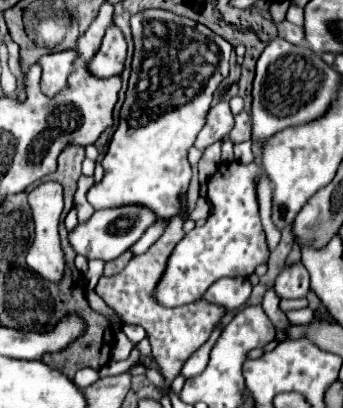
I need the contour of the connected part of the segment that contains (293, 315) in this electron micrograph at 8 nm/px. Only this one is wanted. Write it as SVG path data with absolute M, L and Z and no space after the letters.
M304 308L304 310L288 310L286 316L288 316L288 320L290 320L292 324L298 326L298 324L308 324L308 322L312 320L314 312L312 312L310 308Z

